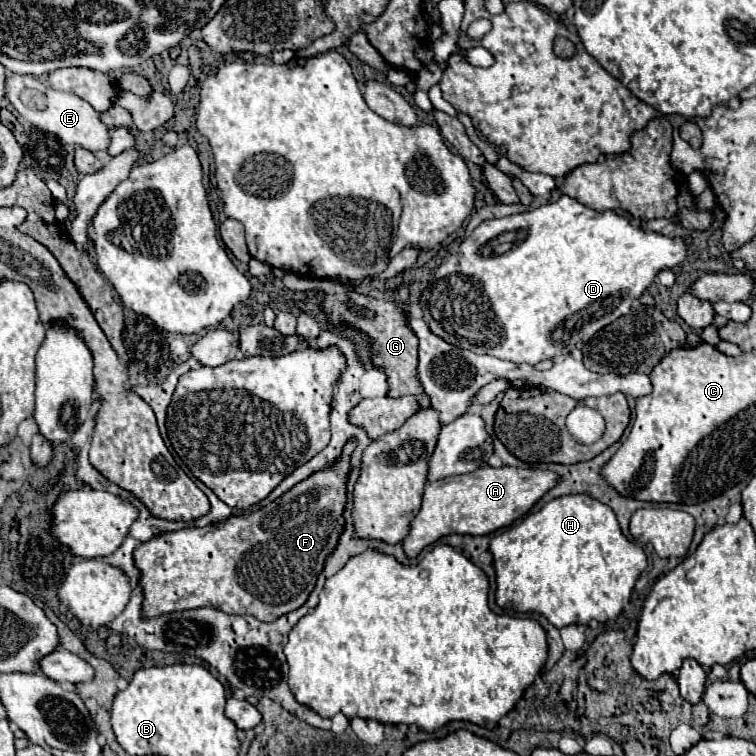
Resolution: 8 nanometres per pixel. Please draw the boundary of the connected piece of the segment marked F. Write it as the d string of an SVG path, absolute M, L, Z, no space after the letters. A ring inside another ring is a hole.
M348 441L338 463L298 483L268 507L250 511L248 515L232 515L212 527L188 527L162 533L146 543L140 543L132 555L134 565L140 571L138 583L142 587L142 615L150 619L172 611L216 607L224 613L254 615L260 621L274 621L304 605L326 557L336 549L338 537L344 529L342 509L346 503L346 475L350 471L348 461L354 445L354 441Z

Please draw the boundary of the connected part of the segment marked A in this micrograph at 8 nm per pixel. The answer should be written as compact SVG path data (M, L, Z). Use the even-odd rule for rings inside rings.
M488 465L476 469L474 473L468 475L452 475L440 481L432 481L424 485L424 497L422 497L422 507L418 511L418 515L412 519L410 523L410 531L406 535L406 539L402 541L404 553L406 557L414 559L424 547L432 545L434 541L438 541L440 537L458 533L458 535L490 535L496 529L502 529L510 523L514 523L516 519L520 519L522 515L526 515L530 511L530 507L548 491L556 485L558 475L550 473L550 471L540 471L540 469L524 469L524 467L498 467L492 469Z

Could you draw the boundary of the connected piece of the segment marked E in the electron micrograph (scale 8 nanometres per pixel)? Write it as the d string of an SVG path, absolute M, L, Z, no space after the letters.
M6 73L6 97L24 119L28 119L34 127L56 135L62 143L80 145L92 153L108 149L110 143L108 129L98 119L98 113L92 109L92 105L86 103L84 99L72 93L54 91L32 75L14 75L14 73L12 75Z

